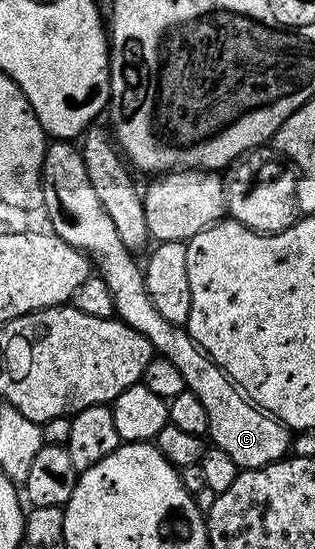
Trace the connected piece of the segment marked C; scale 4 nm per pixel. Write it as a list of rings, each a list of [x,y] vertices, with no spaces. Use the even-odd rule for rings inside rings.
[[[54,139],[47,144],[43,155],[42,189],[42,209],[50,220],[49,228],[64,239],[64,243],[72,243],[72,247],[89,256],[97,276],[102,277],[108,291],[112,291],[117,320],[132,327],[132,331],[140,331],[155,354],[173,363],[180,370],[180,375],[184,375],[184,383],[192,395],[204,403],[204,412],[208,414],[208,437],[213,448],[226,452],[239,470],[264,467],[287,456],[292,449],[291,430],[258,408],[194,342],[187,329],[168,323],[168,319],[160,315],[156,303],[152,303],[148,295],[145,272],[139,262],[138,265],[134,262],[137,261],[135,254],[120,243],[120,234],[116,232],[112,218],[108,211],[104,211],[92,183],[88,183],[88,171],[84,171],[84,159],[77,144],[66,139]]]

